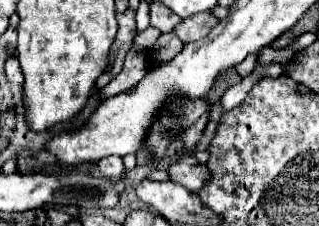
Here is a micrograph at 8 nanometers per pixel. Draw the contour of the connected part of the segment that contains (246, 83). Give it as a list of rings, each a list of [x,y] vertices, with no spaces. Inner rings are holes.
[[[273,64],[273,66],[269,66],[269,68],[255,68],[255,72],[253,72],[251,76],[247,76],[247,78],[243,78],[239,84],[231,86],[231,88],[223,94],[223,98],[221,98],[221,108],[223,108],[223,112],[229,112],[229,110],[235,108],[239,102],[243,102],[245,96],[247,96],[247,92],[251,90],[251,86],[253,86],[255,82],[259,82],[261,78],[265,78],[265,76],[283,76],[281,64]]]

